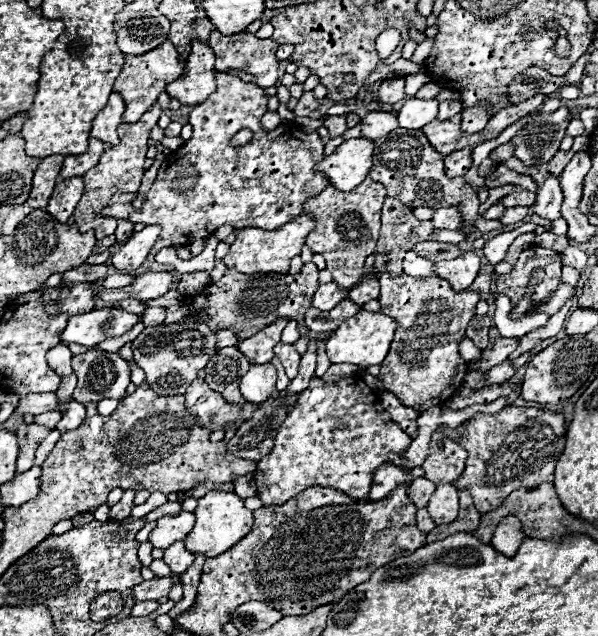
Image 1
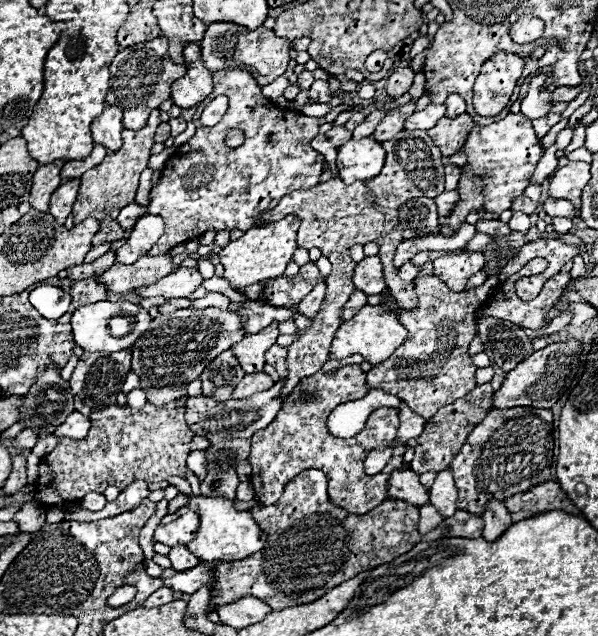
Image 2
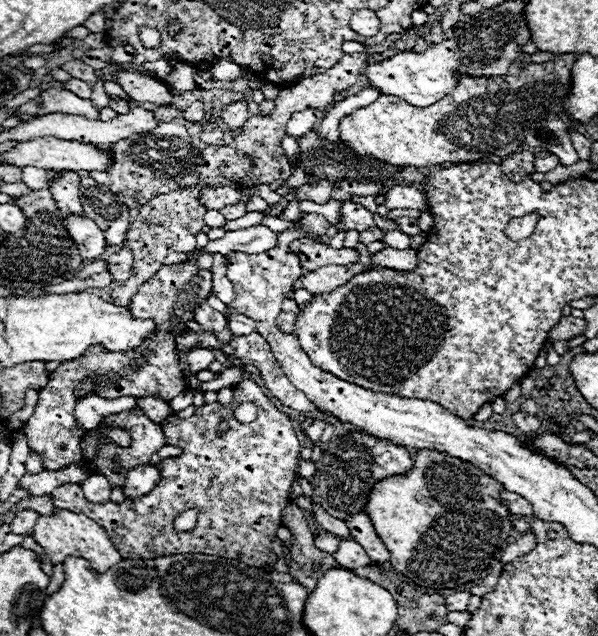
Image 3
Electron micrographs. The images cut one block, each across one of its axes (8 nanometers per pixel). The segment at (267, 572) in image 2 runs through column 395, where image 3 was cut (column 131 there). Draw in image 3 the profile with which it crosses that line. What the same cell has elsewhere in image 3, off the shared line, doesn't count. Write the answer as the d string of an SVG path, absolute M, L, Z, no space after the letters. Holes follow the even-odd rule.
M242 380L234 386L230 408L204 404L186 420L172 414L162 422L162 430L168 444L182 448L182 456L166 458L158 464L162 478L152 494L122 504L92 504L84 498L80 484L64 484L50 494L54 512L72 510L92 518L108 532L108 538L122 558L152 560L196 552L234 558L254 568L274 568L278 556L272 550L272 540L282 526L282 510L292 502L290 486L300 464L300 442L292 420L276 410L252 380ZM244 402L252 402L258 408L258 418L250 424L234 418L234 410ZM222 416L228 418L230 428L218 434ZM188 508L200 512L198 524L194 530L178 534L172 528L172 520Z

